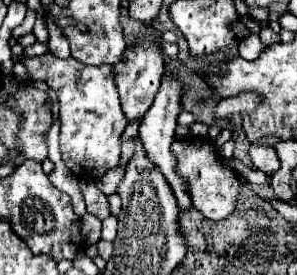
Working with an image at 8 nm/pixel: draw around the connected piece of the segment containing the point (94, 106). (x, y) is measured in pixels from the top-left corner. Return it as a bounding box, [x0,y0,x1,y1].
[21,53,127,179]

